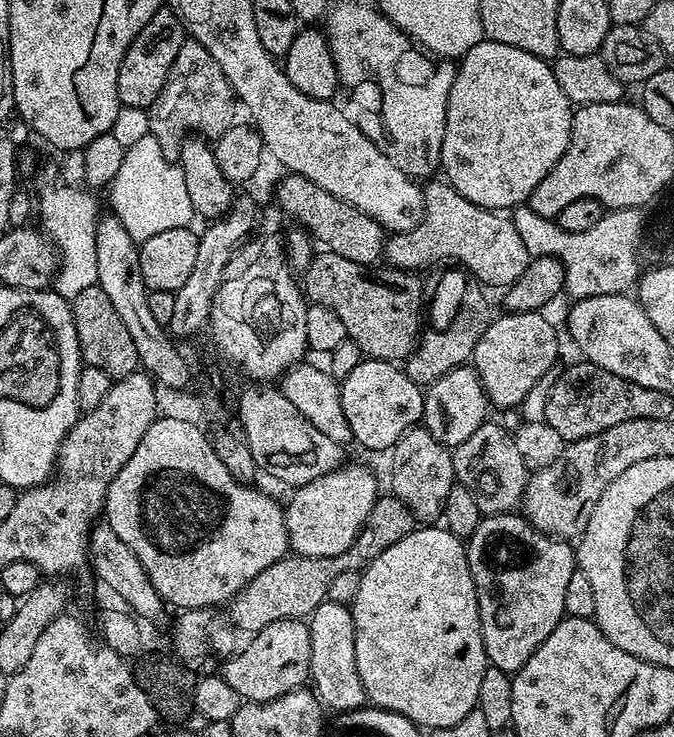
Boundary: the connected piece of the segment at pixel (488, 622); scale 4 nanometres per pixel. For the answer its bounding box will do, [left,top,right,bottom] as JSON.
[467,511,577,674]

